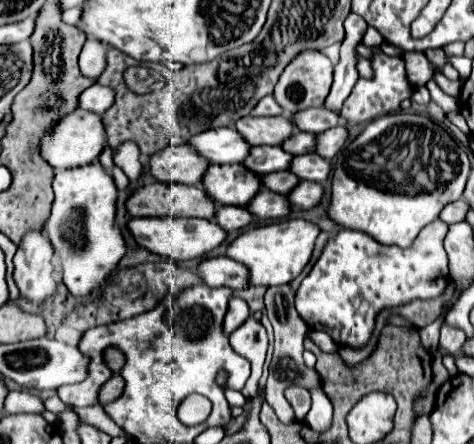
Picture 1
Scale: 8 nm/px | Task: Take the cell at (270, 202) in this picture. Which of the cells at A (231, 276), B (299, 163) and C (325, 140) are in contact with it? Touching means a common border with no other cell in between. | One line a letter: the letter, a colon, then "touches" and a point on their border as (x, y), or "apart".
A: apart
B: apart
C: apart

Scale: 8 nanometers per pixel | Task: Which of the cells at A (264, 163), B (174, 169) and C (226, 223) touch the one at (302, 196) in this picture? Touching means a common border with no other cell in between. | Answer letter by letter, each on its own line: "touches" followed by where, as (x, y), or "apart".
A: apart
B: apart
C: apart

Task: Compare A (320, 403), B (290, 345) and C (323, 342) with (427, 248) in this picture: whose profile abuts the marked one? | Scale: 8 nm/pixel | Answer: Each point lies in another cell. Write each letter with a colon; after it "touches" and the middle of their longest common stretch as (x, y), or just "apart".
A: apart
B: touches (301, 317)
C: touches (328, 335)

